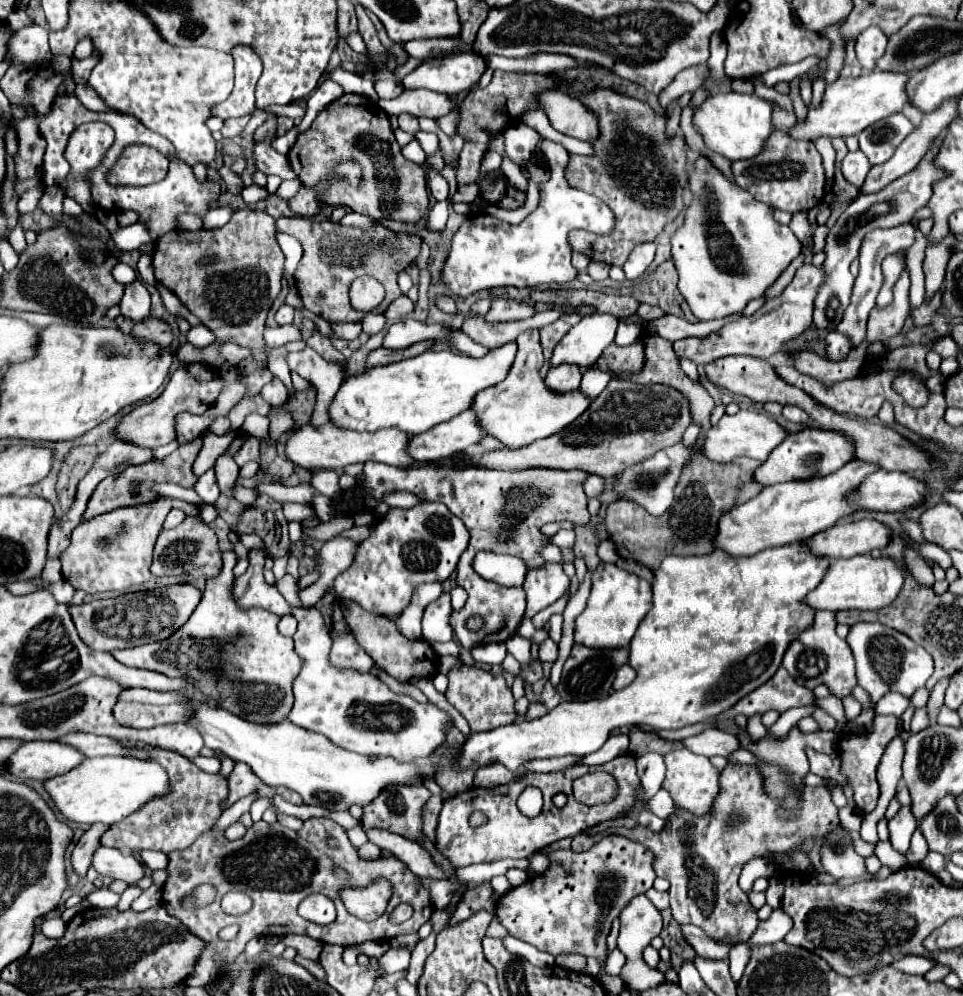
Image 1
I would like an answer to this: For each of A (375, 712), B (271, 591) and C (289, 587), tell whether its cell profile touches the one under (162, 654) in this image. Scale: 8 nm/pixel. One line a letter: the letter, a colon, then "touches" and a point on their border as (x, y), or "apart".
A: touches (296, 677)
B: touches (248, 608)
C: apart

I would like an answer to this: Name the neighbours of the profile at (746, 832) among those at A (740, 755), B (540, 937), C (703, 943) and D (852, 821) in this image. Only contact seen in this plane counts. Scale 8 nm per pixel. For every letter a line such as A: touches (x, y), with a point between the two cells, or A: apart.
A: touches (742, 764)
B: touches (647, 847)
C: touches (695, 925)
D: touches (838, 818)

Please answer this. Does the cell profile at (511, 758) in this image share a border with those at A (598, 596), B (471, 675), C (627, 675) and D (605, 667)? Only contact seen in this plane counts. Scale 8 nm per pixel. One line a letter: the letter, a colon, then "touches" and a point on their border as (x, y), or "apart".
A: touches (644, 615)
B: touches (493, 728)
C: touches (629, 682)
D: touches (588, 700)

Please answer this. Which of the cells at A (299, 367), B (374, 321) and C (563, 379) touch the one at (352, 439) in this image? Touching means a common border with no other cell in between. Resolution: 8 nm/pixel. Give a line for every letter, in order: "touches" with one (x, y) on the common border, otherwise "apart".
A: touches (318, 425)
B: apart
C: apart

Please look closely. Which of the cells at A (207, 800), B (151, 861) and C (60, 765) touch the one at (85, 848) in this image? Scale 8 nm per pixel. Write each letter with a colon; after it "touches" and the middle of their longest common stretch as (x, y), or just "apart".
A: touches (102, 835)
B: apart
C: apart

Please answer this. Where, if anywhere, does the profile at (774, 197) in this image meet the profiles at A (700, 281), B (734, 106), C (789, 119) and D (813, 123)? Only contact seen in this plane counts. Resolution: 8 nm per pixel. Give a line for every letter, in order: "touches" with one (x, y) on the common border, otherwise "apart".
A: touches (753, 196)
B: touches (760, 153)
C: touches (781, 130)
D: touches (799, 139)

